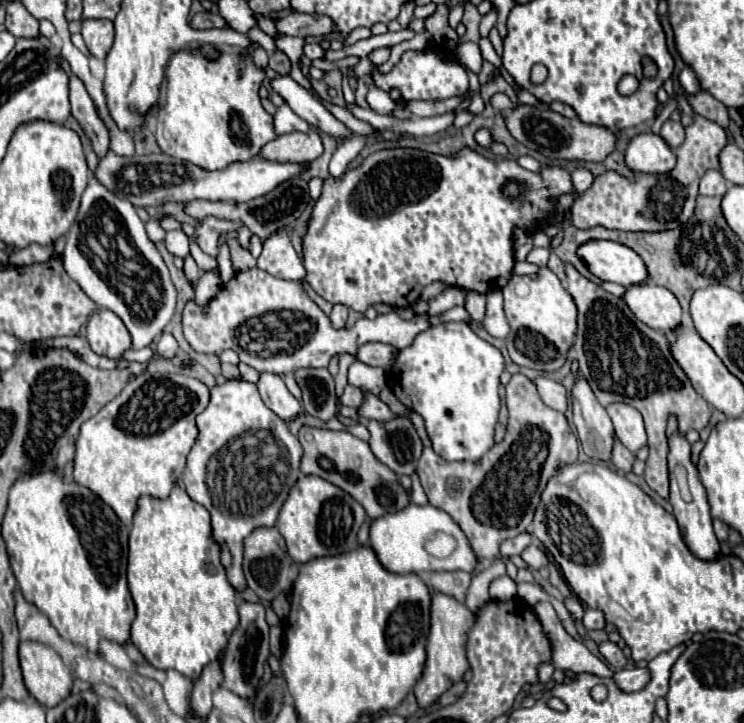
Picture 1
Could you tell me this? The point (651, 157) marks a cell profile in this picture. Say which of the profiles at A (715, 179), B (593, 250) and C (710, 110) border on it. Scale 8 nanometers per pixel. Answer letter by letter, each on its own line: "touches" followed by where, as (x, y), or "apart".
A: apart
B: apart
C: apart

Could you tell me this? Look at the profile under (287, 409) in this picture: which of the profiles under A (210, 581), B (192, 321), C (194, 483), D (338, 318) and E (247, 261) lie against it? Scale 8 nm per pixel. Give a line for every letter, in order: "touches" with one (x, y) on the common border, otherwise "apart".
A: apart
B: touches (272, 372)
C: touches (268, 406)
D: apart
E: apart

